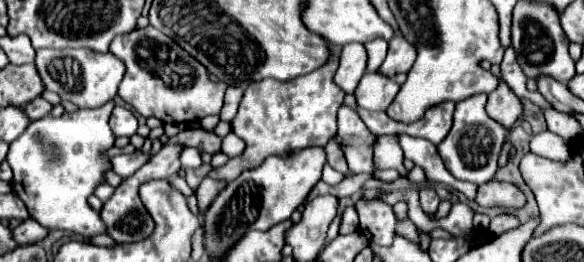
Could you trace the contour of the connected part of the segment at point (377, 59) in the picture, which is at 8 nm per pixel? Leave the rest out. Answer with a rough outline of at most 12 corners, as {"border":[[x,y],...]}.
{"border":[[388,41],[364,43],[368,53],[366,71],[376,71],[386,57]]}

